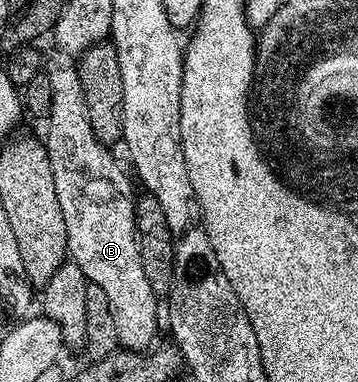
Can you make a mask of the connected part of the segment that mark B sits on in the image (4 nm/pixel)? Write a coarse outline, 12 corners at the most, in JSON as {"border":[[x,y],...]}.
{"border":[[76,64],[45,65],[43,144],[70,262],[120,348],[156,342],[135,192],[93,133]]}

